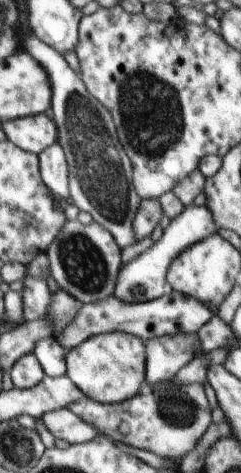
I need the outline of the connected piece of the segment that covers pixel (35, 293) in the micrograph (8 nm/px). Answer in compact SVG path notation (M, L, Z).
M26 275L24 278L21 292L24 321L45 317L50 303L50 291L47 281L31 277L31 275Z

